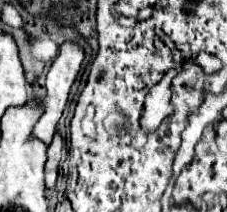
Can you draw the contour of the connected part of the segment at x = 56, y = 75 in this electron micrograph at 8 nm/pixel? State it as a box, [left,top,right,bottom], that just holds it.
[34,41,84,145]

